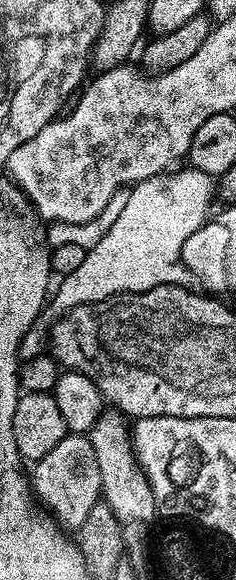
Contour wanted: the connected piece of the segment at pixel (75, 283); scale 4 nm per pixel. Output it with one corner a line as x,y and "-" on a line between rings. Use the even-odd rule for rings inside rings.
190,165
166,170
135,184
118,221
93,248
85,250
82,265
78,265
74,273
63,276
60,284
55,284
46,304
47,313
41,313
25,333
20,342
21,352
28,357
41,354
50,335
53,317
65,315
78,305
106,301
115,295
142,293
158,285
188,287
193,277
182,261
182,245
186,245
186,237
190,237
190,233
198,233
200,226
209,222
212,195
214,199
213,176

